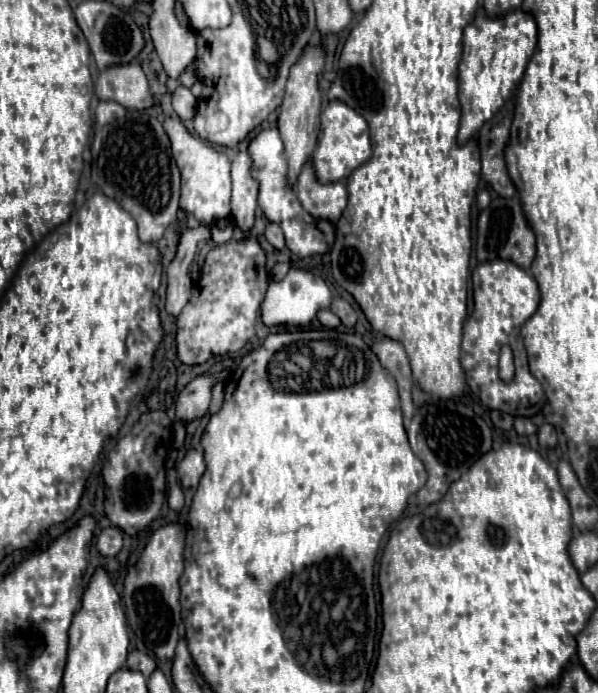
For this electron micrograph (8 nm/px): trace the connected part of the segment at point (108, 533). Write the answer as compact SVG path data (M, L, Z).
M107 527L101 529L99 537L97 537L97 551L105 557L109 555L117 555L123 547L123 531L117 527Z

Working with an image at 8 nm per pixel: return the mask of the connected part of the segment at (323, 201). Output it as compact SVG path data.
M309 159L297 177L297 197L307 213L335 223L347 205L347 187L341 181L319 183Z

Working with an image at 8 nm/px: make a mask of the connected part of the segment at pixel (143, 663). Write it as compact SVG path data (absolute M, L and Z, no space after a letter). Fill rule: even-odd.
M131 651L129 659L127 659L127 667L131 671L141 671L145 677L149 677L157 669L155 661L151 657L147 657L145 653L141 653L141 651Z

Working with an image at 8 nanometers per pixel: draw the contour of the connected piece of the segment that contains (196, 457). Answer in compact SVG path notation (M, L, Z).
M189 449L187 455L185 455L185 459L181 461L177 473L179 473L181 485L183 485L185 489L195 489L197 483L199 483L199 479L201 479L201 475L205 473L203 453L199 453L199 451L195 451L195 449Z

